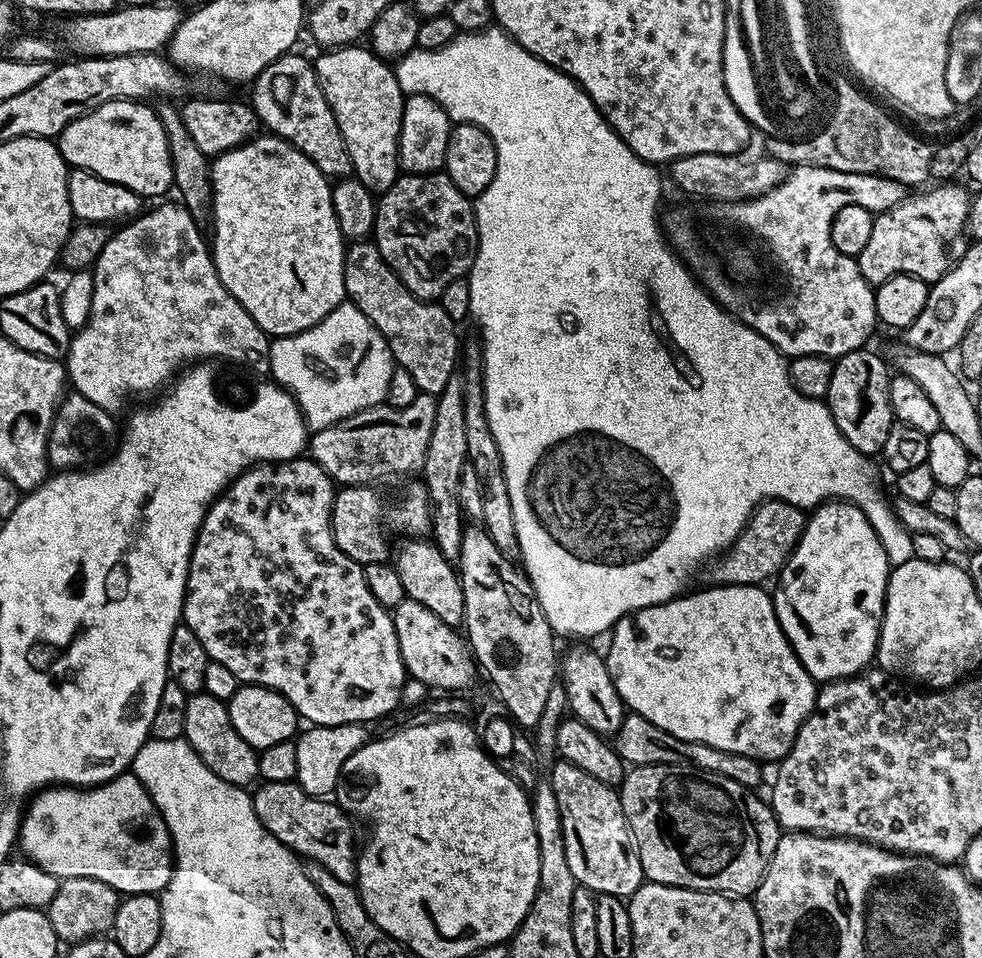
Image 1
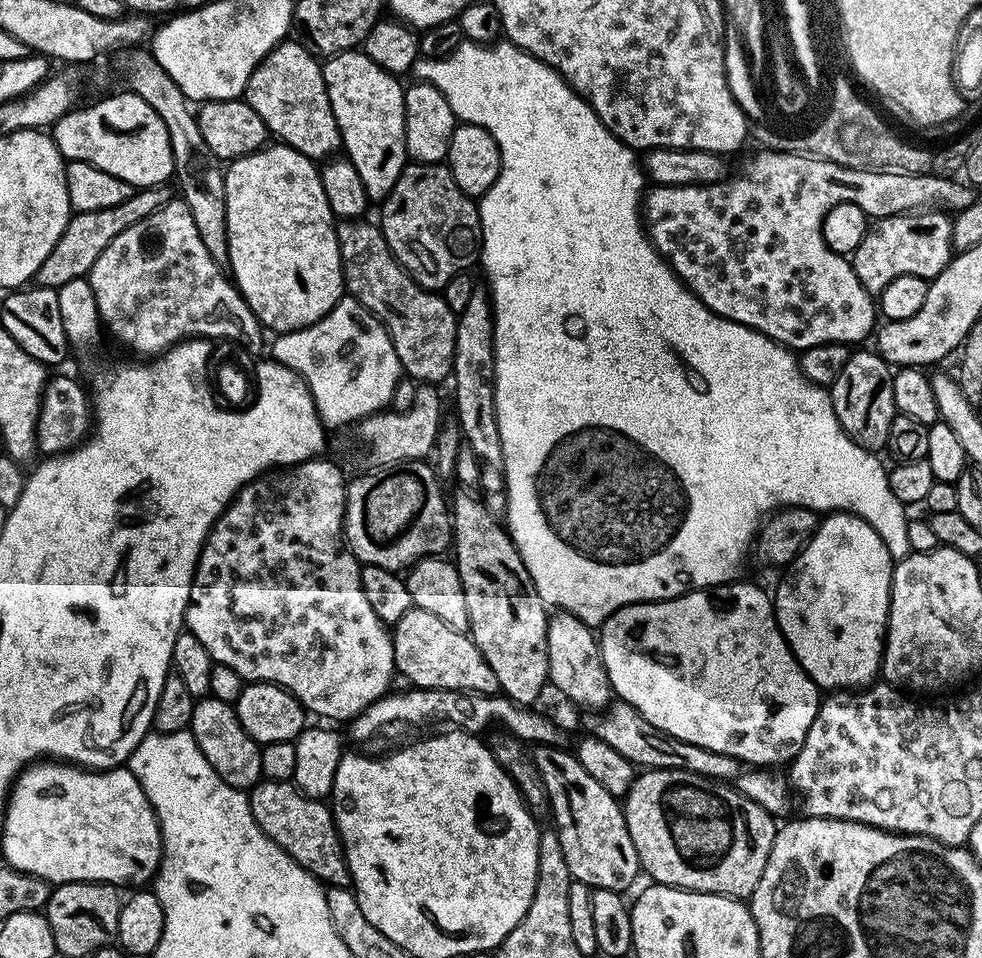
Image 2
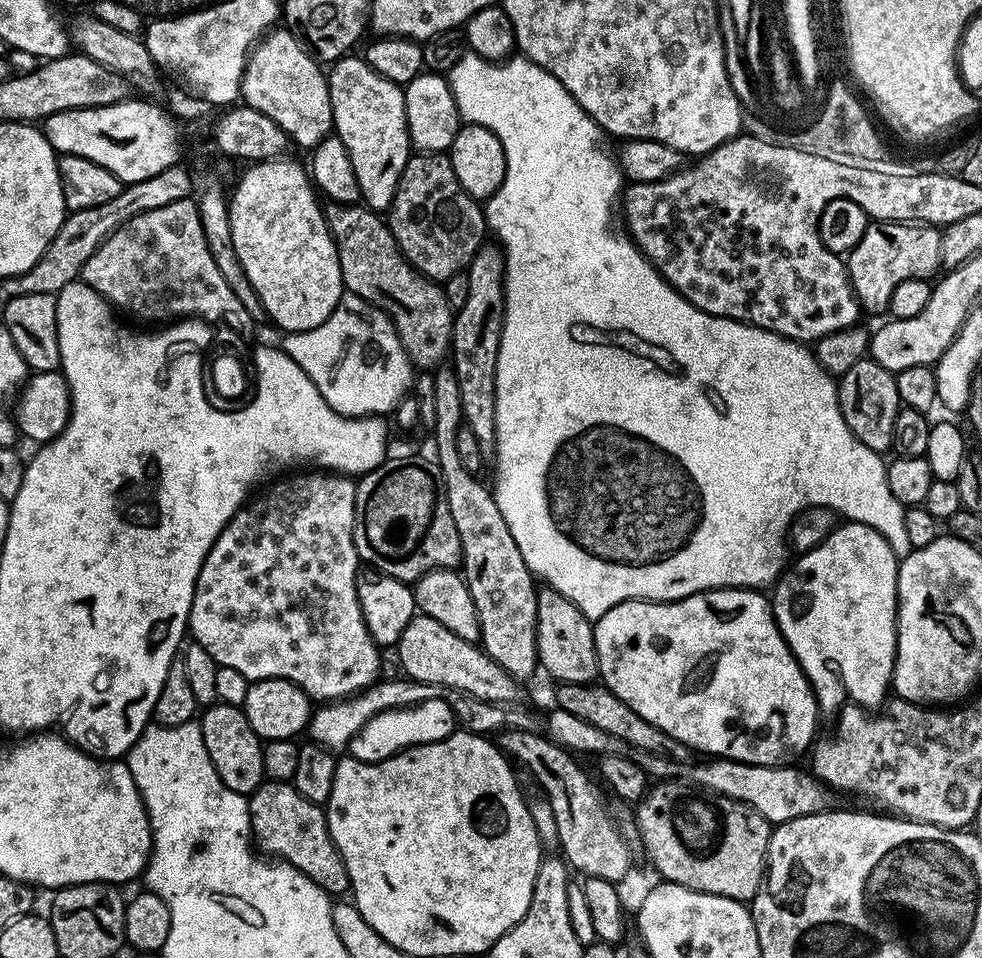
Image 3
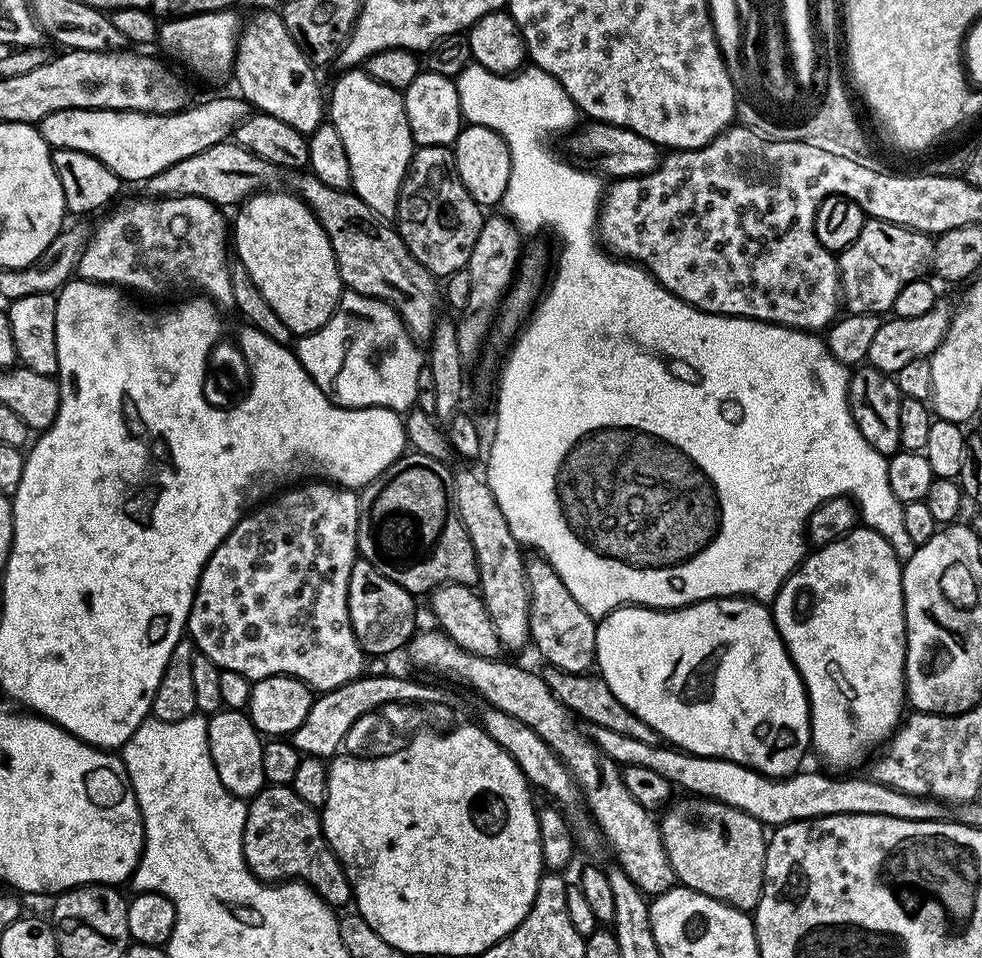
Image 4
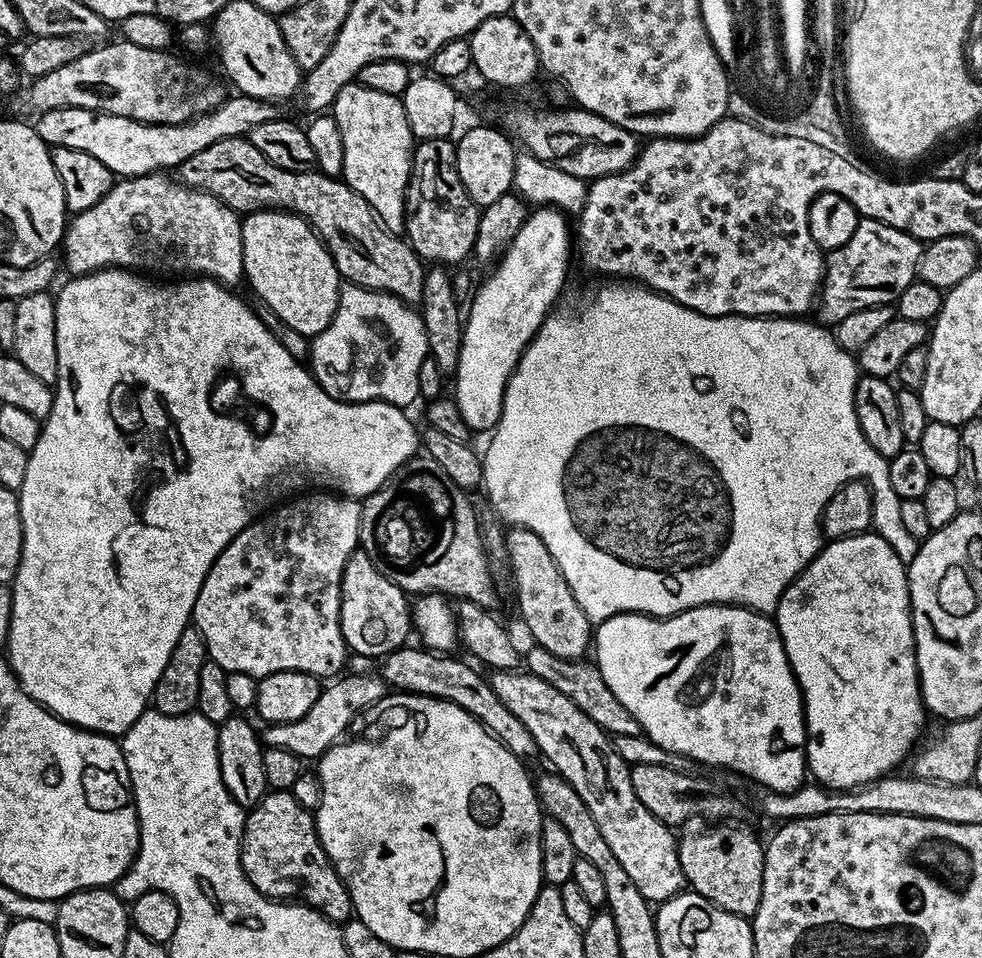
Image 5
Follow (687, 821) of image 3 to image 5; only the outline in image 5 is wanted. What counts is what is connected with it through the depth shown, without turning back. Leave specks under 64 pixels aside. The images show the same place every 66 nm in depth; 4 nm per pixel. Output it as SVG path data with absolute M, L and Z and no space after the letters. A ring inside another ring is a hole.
M720 822L708 826L705 832L692 832L685 840L679 841L680 861L687 887L697 892L702 898L714 902L722 910L735 916L751 918L758 910L758 902L762 902L762 870L764 869L765 845L748 828L739 828L736 822Z

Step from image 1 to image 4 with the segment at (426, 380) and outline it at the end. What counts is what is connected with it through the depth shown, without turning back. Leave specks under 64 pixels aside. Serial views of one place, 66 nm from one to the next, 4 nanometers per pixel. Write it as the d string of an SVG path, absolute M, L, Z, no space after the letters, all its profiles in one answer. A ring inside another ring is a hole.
M311 174L293 176L296 177L290 185L291 191L307 202L308 209L318 218L322 230L326 230L326 238L330 238L341 285L347 291L386 302L396 309L413 341L430 341L438 319L436 307L442 304L437 277L426 270L414 254L410 254L395 227L374 214L374 210L370 210L370 206L366 206L366 202L362 202L355 192L334 190L334 186L318 182L318 178Z

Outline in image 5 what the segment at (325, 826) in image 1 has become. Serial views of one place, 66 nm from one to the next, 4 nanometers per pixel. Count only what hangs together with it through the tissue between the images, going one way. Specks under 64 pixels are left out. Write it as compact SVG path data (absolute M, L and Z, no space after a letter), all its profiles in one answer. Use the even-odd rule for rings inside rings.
M269 791L244 818L244 833L240 839L240 865L246 878L263 896L281 902L303 901L309 908L318 908L323 916L340 926L353 919L354 909L348 888L334 870L330 858L324 853L322 842L316 833L316 818L303 808L291 791Z

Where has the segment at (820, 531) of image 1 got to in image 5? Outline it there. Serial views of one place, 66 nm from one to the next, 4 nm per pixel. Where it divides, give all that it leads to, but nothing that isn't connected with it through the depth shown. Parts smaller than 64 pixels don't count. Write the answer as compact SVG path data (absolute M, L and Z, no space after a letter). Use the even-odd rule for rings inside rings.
M869 530L862 533L860 536L851 536L850 538L842 538L841 540L833 540L825 543L823 547L821 547L820 553L804 567L803 572L796 577L795 582L784 591L780 599L780 604L776 607L774 613L776 629L780 631L780 637L784 639L784 649L788 655L792 673L796 676L796 682L800 685L800 695L804 698L804 725L806 726L806 734L808 735L806 745L807 771L810 773L811 779L815 781L815 783L838 792L850 792L853 788L860 788L864 784L871 784L872 781L879 780L882 776L895 773L897 771L896 764L902 763L904 759L905 763L905 761L913 755L914 747L912 748L912 743L924 732L924 716L926 717L926 709L924 707L924 699L920 693L920 675L918 674L918 666L916 665L916 643L914 642L914 630L912 629L912 603L910 602L910 594L908 593L908 569L906 565L899 560L896 548L893 547L893 545L888 545L882 537L875 536L874 533L875 531Z

